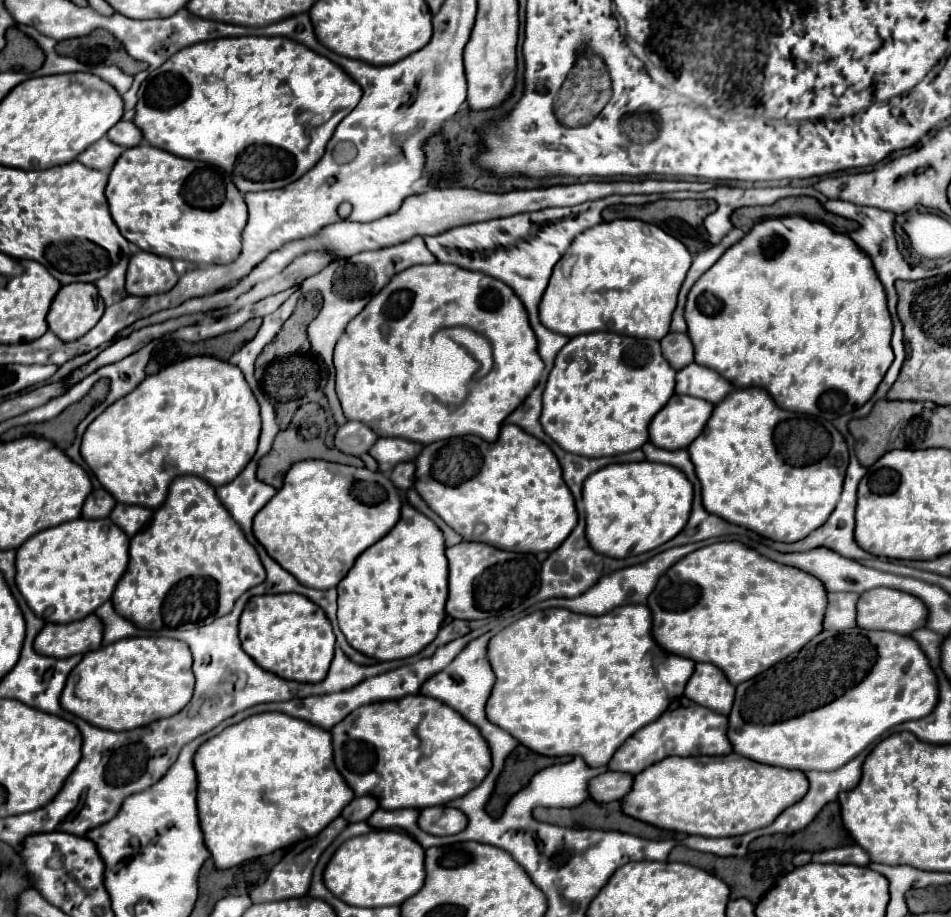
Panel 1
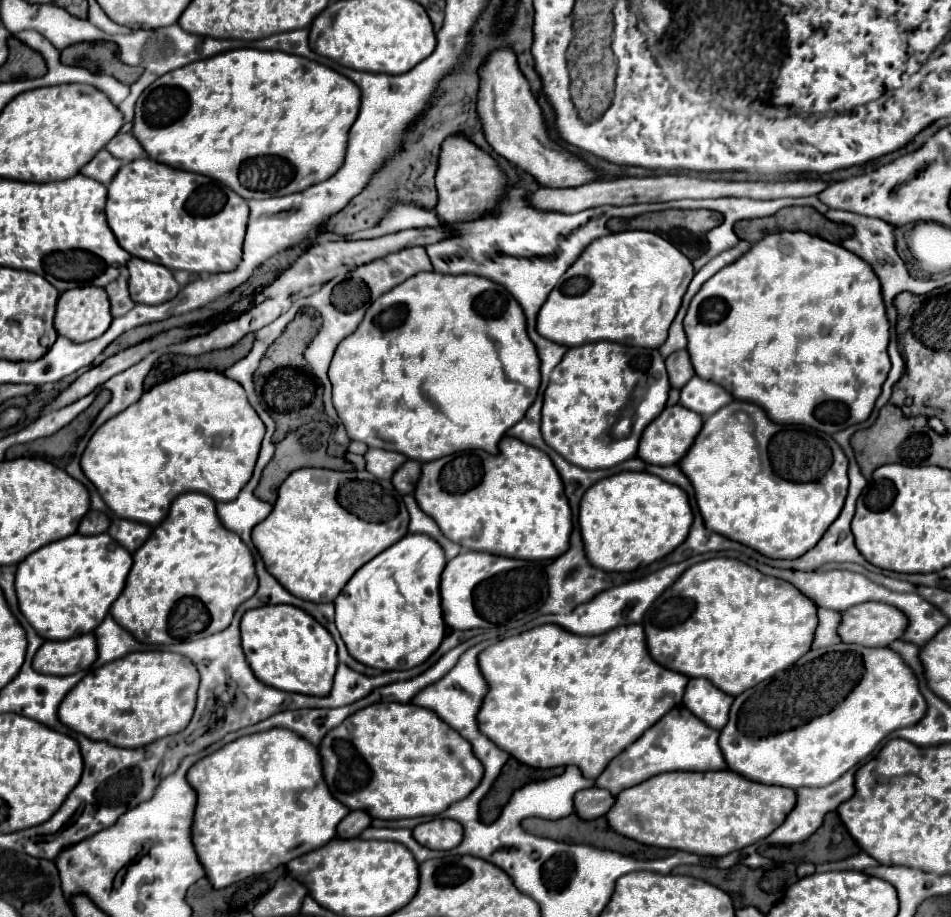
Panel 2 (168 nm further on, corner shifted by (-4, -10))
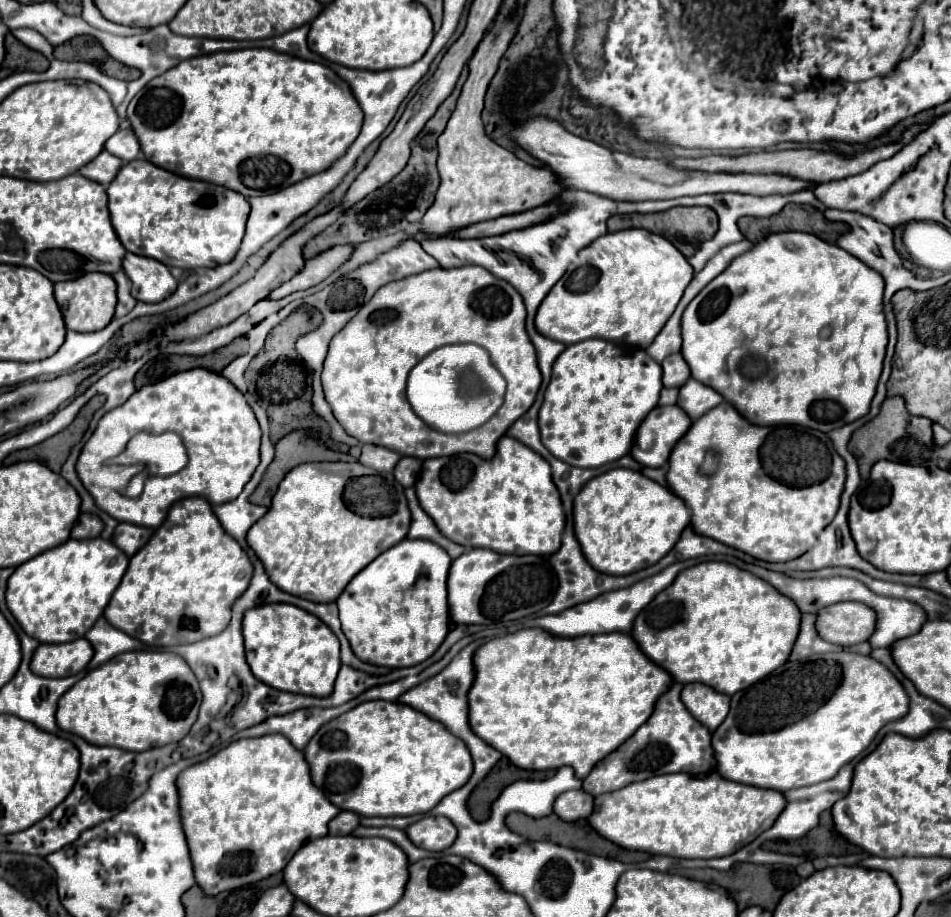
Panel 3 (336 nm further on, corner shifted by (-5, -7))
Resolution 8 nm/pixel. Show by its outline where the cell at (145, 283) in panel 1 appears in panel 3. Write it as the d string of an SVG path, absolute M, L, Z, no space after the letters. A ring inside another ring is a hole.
M126 253L122 261L124 273L132 281L132 295L138 301L157 303L163 301L178 287L170 269L156 259Z

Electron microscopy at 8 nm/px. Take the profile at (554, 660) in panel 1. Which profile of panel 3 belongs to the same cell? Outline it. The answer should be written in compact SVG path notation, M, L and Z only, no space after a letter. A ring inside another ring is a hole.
M522 629L504 637L490 639L478 651L474 653L474 683L468 691L468 725L482 741L486 741L490 747L506 755L516 767L530 769L530 771L544 771L544 769L558 769L564 765L570 765L576 771L578 779L584 779L590 769L604 759L608 753L612 753L616 747L620 747L640 725L652 715L652 709L656 705L656 699L668 691L672 685L670 675L662 671L662 667L654 667L646 655L640 655L638 647L634 647L634 639L628 637L628 633L602 633L602 635L584 635L584 637L552 637L550 633L544 633L542 629Z

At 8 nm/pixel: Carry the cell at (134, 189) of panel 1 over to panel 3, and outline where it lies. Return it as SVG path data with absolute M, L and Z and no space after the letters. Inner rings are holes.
M134 159L126 163L122 171L116 175L114 183L110 183L106 193L110 199L108 209L112 215L112 225L124 249L136 255L152 257L168 267L180 267L180 269L216 267L222 263L230 263L230 259L234 259L240 247L246 219L250 213L250 205L242 195L220 185L174 175L166 169L156 167L146 159Z

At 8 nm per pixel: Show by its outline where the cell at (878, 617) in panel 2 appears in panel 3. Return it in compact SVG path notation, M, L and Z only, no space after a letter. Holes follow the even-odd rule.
M834 603L816 613L818 635L834 645L850 647L868 641L876 629L876 613L862 603Z

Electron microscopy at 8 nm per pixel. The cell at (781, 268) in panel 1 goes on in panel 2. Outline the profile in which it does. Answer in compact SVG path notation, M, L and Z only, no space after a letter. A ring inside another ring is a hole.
M775 232L759 240L751 246L747 254L743 254L737 262L725 266L719 270L713 278L709 278L707 284L701 286L701 290L693 296L687 316L685 316L685 334L687 334L687 350L691 354L691 362L695 368L695 374L717 382L719 386L725 386L729 394L733 394L735 400L743 402L757 402L769 418L777 424L803 424L815 430L821 430L825 434L835 434L847 426L865 422L875 406L875 400L881 394L881 386L891 370L887 346L889 346L889 320L885 314L885 304L881 296L881 284L879 278L873 274L873 268L861 260L857 254L845 250L843 246L831 244L819 236L807 234L807 232Z

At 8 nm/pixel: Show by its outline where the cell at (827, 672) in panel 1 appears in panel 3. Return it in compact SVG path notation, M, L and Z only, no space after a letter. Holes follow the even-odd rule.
M854 653L812 655L806 661L784 663L774 673L732 697L726 721L712 733L712 749L718 773L724 779L762 789L788 791L832 779L842 765L862 753L884 723L900 719L908 711L906 691L898 679L878 661Z

